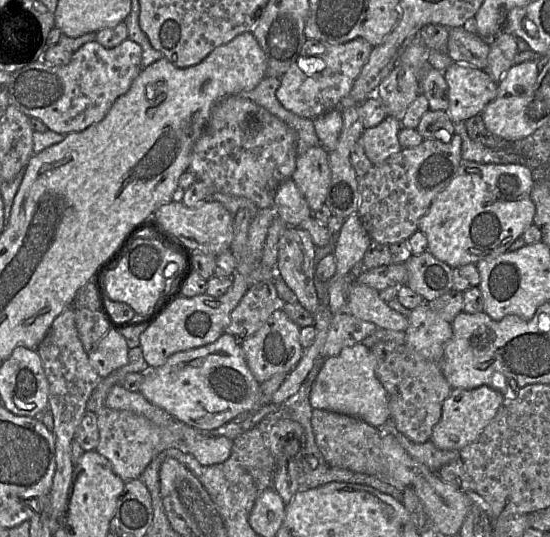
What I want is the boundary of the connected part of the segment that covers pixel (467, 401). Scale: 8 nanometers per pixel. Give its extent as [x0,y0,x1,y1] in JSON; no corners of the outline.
[431,385,505,450]

